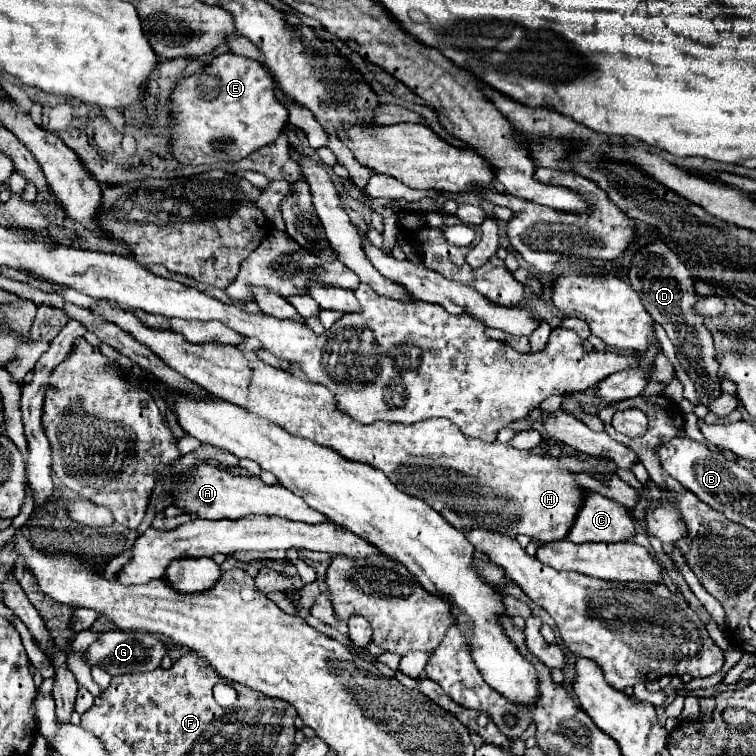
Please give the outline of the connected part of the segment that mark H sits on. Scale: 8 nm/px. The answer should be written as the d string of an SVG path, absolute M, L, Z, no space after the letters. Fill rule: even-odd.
M112 302L96 304L90 310L132 334L138 342L156 352L172 370L218 398L230 400L232 404L278 424L292 436L308 438L340 452L344 458L382 470L392 484L406 494L426 500L448 524L464 532L484 528L512 538L526 534L532 540L542 542L562 540L580 508L580 486L572 480L570 472L598 472L592 464L580 462L574 456L532 456L498 442L486 444L476 438L466 438L444 418L430 418L410 426L380 420L362 424L344 412L336 412L328 388L316 386L292 372L272 368L258 360L254 352L242 352L236 346L224 344L192 344L170 330L146 328L134 314L124 312Z

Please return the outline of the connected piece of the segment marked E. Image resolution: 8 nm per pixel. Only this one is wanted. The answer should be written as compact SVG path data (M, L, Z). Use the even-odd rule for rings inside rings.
M232 52L216 56L202 72L192 74L176 84L172 92L172 152L182 164L216 164L238 162L250 152L272 144L288 124L288 108L276 96L276 82L270 72L256 60L236 56ZM208 92L214 92L210 98Z

